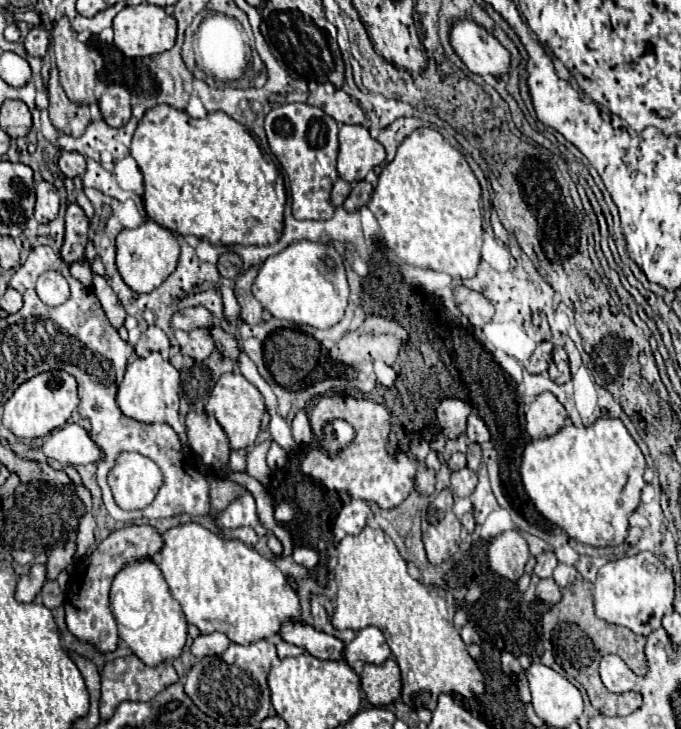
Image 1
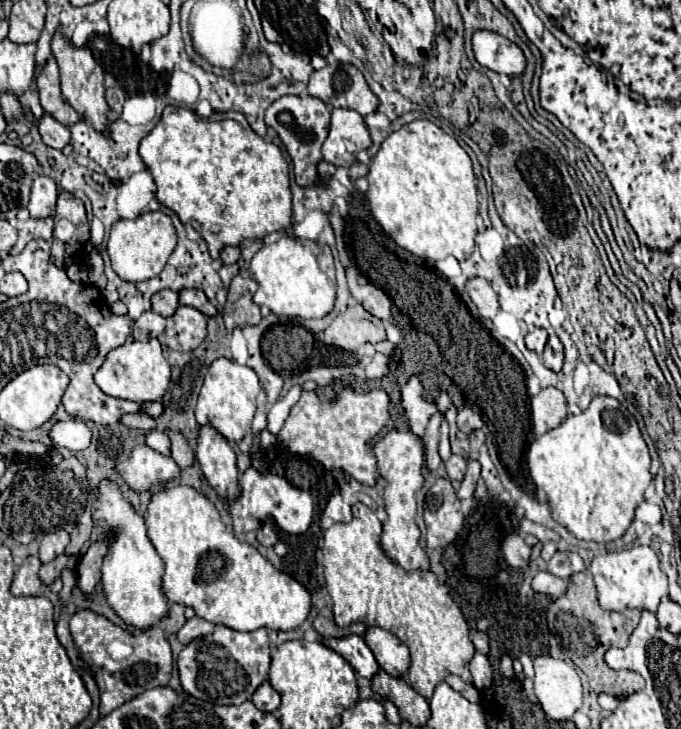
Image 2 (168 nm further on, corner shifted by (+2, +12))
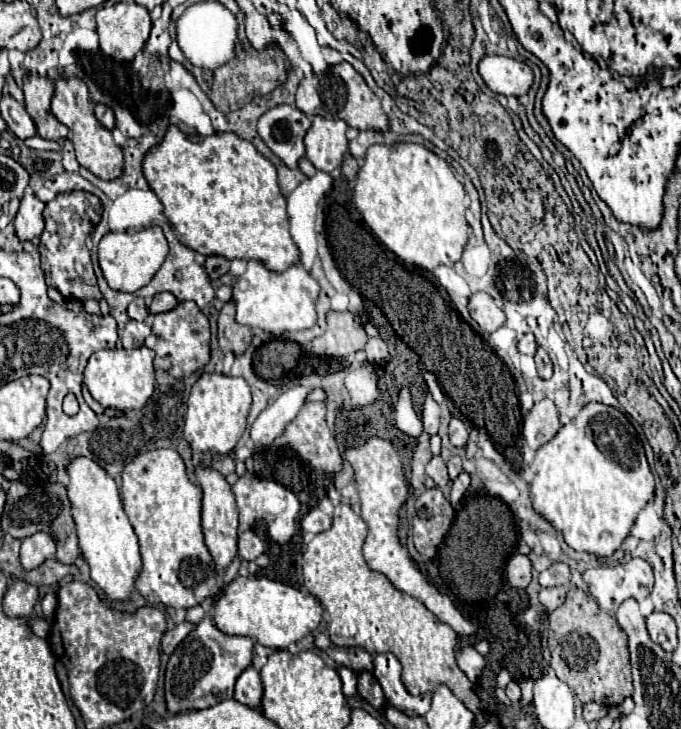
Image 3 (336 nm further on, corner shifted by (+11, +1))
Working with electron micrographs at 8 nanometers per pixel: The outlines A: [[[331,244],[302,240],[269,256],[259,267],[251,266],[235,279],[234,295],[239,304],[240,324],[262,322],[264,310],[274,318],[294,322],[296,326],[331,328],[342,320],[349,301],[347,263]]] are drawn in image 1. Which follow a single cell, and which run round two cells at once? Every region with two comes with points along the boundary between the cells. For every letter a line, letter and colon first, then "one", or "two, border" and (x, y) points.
A: two, border (259, 267), (250, 290), (253, 297), (264, 309)

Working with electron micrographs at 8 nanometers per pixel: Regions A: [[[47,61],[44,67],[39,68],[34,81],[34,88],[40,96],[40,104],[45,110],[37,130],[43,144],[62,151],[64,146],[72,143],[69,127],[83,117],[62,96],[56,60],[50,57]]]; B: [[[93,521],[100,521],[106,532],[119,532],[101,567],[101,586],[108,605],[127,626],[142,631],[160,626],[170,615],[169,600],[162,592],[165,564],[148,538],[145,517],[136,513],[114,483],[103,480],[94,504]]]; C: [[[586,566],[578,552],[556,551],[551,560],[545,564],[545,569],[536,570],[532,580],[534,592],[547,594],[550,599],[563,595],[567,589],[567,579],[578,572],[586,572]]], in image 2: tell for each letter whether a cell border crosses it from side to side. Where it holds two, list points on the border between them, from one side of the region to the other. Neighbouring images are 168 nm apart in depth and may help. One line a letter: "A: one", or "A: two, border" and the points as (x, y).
A: two, border (45, 113), (47, 112), (68, 127)
B: one
C: two, border (544, 569), (555, 575), (566, 580)

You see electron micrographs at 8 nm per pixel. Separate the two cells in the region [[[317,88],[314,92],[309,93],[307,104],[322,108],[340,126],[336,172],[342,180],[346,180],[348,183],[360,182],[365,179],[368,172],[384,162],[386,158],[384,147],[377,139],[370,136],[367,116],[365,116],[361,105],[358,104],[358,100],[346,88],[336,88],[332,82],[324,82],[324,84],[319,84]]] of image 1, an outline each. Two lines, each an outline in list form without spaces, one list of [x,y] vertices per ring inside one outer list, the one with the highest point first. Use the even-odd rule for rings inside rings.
[[[324,82],[317,88],[309,93],[307,104],[322,108],[339,126],[368,124],[363,108],[346,88],[336,88],[332,82]]]
[[[368,124],[339,127],[336,172],[348,183],[364,180],[386,158],[384,147],[370,136],[369,128]]]

